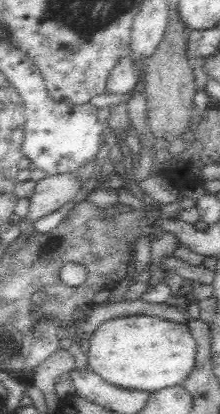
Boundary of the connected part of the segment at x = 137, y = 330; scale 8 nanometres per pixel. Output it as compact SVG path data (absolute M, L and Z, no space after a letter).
M151 315L118 316L103 321L85 347L90 371L109 384L144 391L183 384L196 366L197 343L188 323Z

